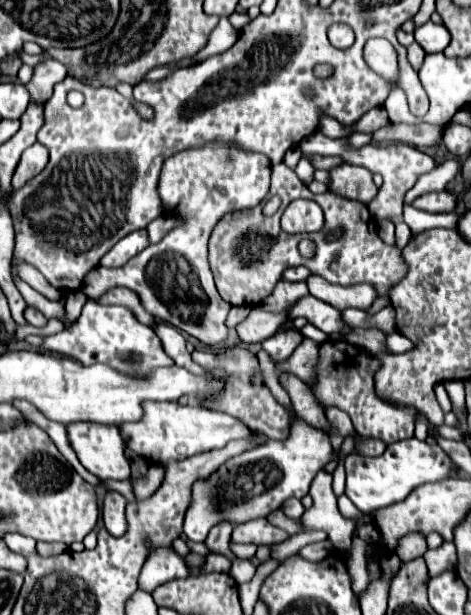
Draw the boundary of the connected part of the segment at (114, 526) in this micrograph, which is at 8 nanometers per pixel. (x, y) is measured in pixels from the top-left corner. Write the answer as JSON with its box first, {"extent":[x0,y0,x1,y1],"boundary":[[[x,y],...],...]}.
{"extent":[103,492,127,536],"boundary":[[[107,492],[103,500],[103,522],[111,536],[123,536],[127,530],[125,520],[127,500],[119,492]]]}

